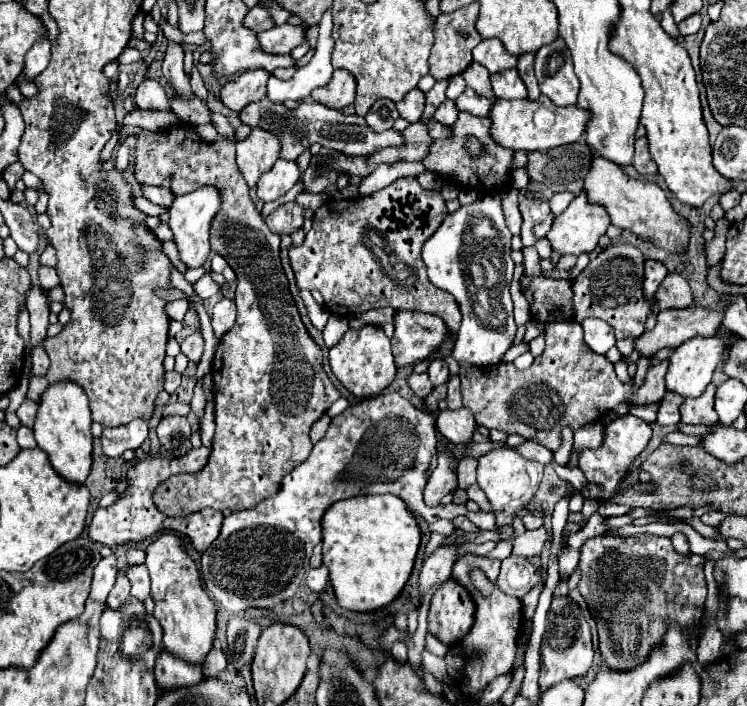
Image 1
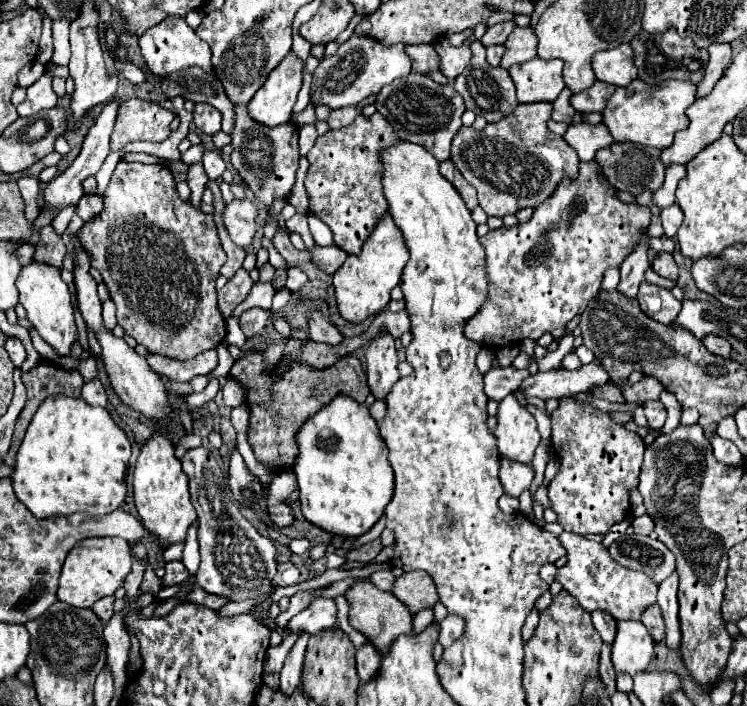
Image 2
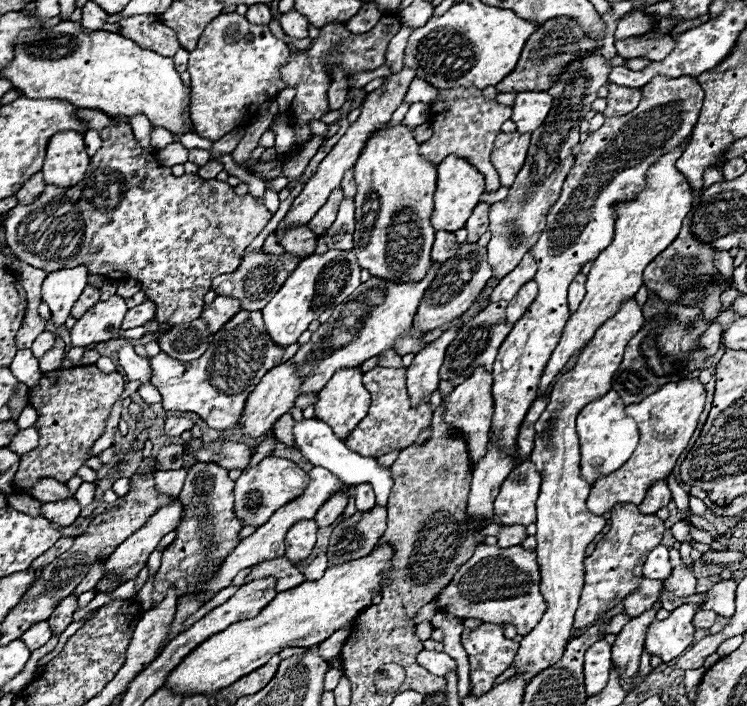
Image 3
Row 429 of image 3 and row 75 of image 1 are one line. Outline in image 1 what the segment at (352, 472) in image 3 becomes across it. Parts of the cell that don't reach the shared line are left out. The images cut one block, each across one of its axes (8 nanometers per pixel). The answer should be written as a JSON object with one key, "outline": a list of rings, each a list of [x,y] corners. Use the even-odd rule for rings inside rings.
{"outline":[[[328,8],[320,20],[320,36],[318,36],[318,44],[312,60],[304,68],[298,68],[290,80],[280,80],[276,76],[270,76],[268,98],[272,102],[286,102],[286,100],[300,102],[308,98],[314,88],[324,86],[330,80],[334,70],[330,62],[332,48],[334,48],[332,8]]]}

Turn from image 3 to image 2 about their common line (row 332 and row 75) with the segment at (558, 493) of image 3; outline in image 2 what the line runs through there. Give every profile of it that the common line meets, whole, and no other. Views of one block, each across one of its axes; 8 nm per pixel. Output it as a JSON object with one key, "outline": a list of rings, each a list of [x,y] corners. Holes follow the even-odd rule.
{"outline":[[[620,44],[616,48],[596,52],[596,56],[592,56],[592,70],[598,80],[616,88],[628,86],[638,72],[630,44]]]}

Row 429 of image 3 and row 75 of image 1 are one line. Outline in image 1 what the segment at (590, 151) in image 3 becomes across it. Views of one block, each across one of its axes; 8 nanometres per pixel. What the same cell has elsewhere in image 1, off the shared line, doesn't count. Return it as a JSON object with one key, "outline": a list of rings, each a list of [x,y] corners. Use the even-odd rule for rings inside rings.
{"outline":[[[516,68],[496,72],[490,76],[490,80],[492,80],[492,90],[498,98],[504,98],[504,100],[526,98],[526,88],[524,88],[524,82],[520,80],[520,74],[516,72]]]}

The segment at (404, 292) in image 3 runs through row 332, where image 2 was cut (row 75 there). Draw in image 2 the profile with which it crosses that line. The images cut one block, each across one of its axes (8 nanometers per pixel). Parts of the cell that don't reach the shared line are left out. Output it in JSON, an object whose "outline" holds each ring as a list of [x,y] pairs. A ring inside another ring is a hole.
{"outline":[[[352,36],[346,40],[334,56],[326,56],[320,60],[318,68],[312,74],[310,86],[310,104],[328,106],[332,110],[360,104],[366,96],[378,94],[386,84],[394,78],[402,78],[410,74],[410,60],[404,52],[404,44],[382,46],[380,42],[368,36]]]}

